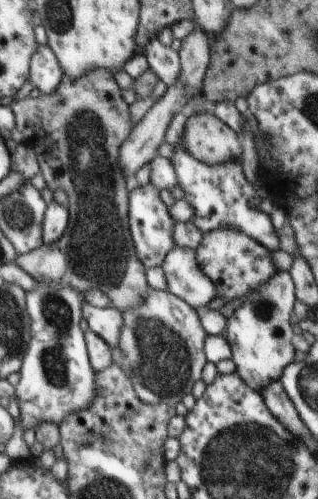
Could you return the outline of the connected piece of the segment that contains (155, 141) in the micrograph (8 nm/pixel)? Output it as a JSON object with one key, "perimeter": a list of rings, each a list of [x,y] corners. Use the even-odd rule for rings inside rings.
{"perimeter":[[[199,26],[182,40],[182,47],[178,51],[180,56],[181,70],[178,79],[166,88],[146,114],[132,128],[129,138],[122,142],[118,165],[124,172],[128,190],[131,192],[136,186],[136,172],[144,165],[153,160],[157,155],[157,149],[165,143],[166,132],[170,122],[181,113],[185,104],[202,92],[202,82],[210,65],[210,39]]]}

